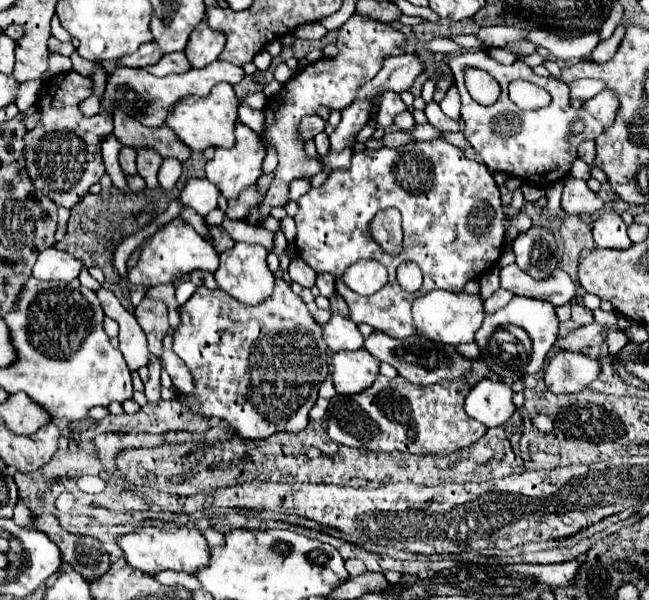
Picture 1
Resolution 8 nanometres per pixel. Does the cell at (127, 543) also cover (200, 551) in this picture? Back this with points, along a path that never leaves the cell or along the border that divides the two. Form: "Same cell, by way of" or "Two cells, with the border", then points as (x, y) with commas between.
Same cell, by way of (164, 543)

